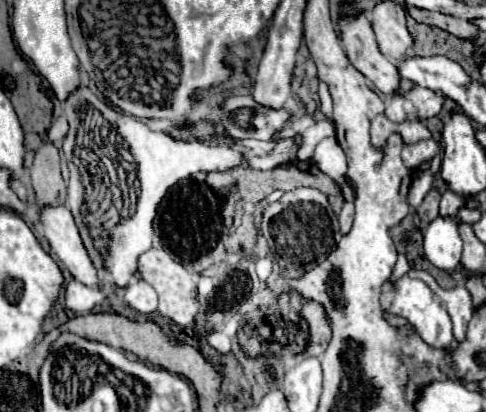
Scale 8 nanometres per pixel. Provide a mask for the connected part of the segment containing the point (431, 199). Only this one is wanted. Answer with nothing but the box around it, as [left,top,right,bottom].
[417,188,441,224]

